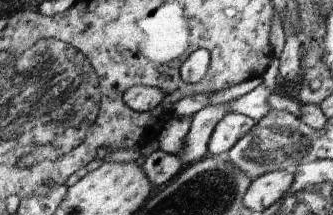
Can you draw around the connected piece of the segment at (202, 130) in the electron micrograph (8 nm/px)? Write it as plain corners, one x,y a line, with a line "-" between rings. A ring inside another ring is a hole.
232,99
231,101
220,103
216,105
209,105
197,111
192,115
192,120
190,121
191,125
188,129
187,137
185,137
185,145
183,145
183,151
178,153
179,159
183,161
186,165
193,164
193,161
197,161
206,155
208,155
208,141
217,122
224,116
231,112
231,105
233,105

